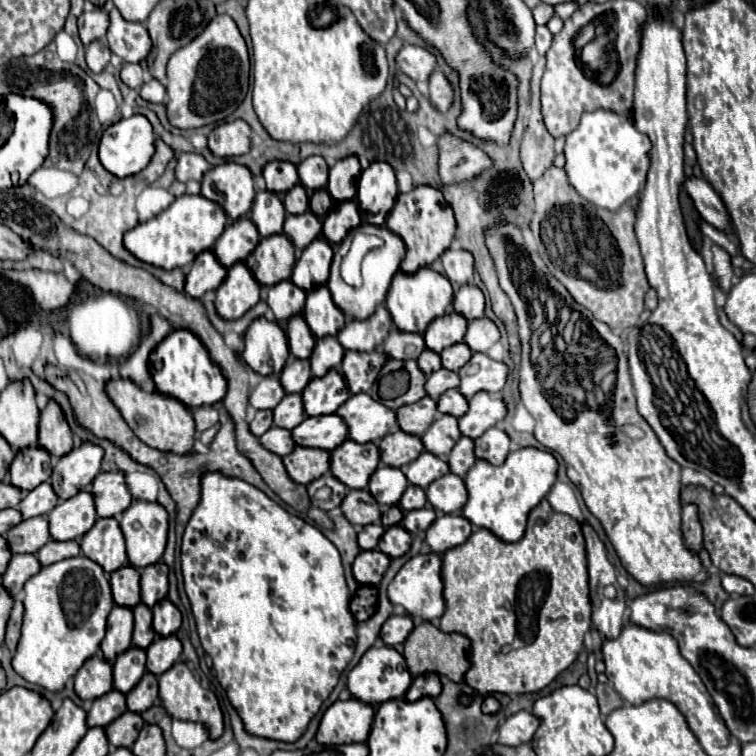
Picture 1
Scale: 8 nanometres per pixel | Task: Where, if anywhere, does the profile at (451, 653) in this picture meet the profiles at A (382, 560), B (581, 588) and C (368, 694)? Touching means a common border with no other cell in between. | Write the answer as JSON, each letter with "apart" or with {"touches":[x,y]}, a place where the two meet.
{"A":"apart","B":{"touches":[469,646]},"C":{"touches":[406,664]}}

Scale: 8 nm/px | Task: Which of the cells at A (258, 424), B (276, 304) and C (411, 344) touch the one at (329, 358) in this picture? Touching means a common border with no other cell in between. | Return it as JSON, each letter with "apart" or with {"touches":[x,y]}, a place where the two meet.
{"A":"apart","B":"apart","C":"apart"}

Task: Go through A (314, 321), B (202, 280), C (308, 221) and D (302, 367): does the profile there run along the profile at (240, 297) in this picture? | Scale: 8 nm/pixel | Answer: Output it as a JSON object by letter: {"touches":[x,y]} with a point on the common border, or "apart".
{"A":"apart","B":{"touches":[222,280]},"C":"apart","D":"apart"}

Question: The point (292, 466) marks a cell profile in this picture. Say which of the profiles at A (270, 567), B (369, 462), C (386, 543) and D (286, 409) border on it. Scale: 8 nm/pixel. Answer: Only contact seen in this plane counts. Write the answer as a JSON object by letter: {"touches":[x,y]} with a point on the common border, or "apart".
{"A":"apart","B":{"touches":[329,461]},"C":"apart","D":"apart"}

